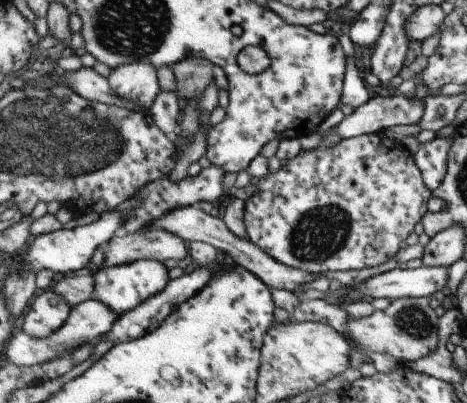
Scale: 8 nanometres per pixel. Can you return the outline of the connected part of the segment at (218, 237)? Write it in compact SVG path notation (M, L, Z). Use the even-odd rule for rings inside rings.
M179 207L175 211L169 211L167 215L159 217L157 221L153 221L149 228L174 233L188 243L201 241L214 245L217 249L221 249L225 253L225 256L228 256L237 264L240 264L249 269L251 273L259 276L259 279L262 279L271 290L289 290L293 292L301 285L317 279L317 273L309 273L309 271L303 271L303 269L295 269L294 267L289 267L289 265L277 261L277 259L265 253L263 249L257 247L249 238L241 239L241 237L237 237L224 222L224 218L218 219L217 217L212 217L210 214L205 214L205 211L197 209L197 207Z

